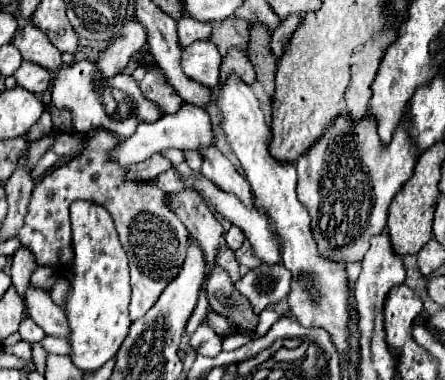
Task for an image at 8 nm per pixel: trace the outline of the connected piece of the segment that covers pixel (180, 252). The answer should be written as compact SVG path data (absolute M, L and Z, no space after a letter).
M96 130L88 138L88 148L84 148L80 156L52 168L44 178L40 178L18 238L22 246L34 254L38 266L50 266L56 272L70 272L74 260L68 216L70 204L76 200L92 200L98 204L106 204L106 210L116 224L122 248L126 250L130 260L130 320L136 322L156 304L164 288L178 276L188 254L190 238L180 218L172 212L172 208L168 208L166 192L156 188L150 180L126 180L128 168L116 164L116 160L112 160L110 156L116 144L120 144L120 140L114 134L106 130Z

